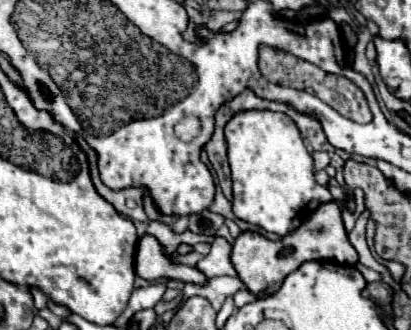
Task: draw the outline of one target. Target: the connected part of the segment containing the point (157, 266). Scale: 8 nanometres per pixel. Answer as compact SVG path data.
M145 236L139 240L135 262L137 262L137 276L149 282L166 278L203 286L207 281L207 277L197 268L173 264L171 258L165 254L163 246L153 236Z

